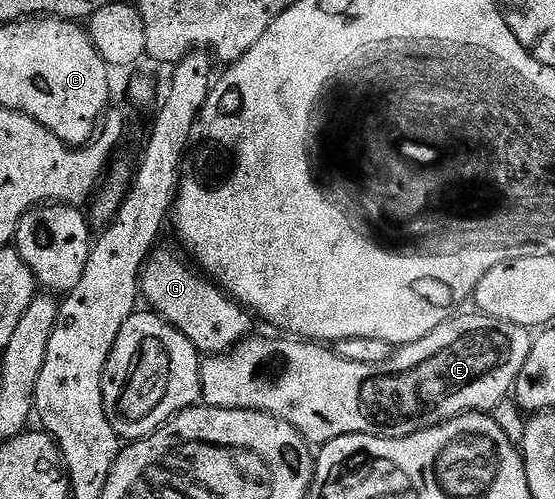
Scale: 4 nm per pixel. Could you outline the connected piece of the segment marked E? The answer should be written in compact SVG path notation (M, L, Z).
M478 312L470 313L471 314L460 313L458 316L452 316L448 318L446 322L443 322L437 328L433 328L433 332L429 332L429 336L425 336L424 338L422 338L421 340L417 340L416 342L411 342L407 346L398 347L398 349L396 349L394 353L392 353L391 358L389 360L385 360L381 364L353 364L349 360L341 360L341 356L339 354L336 354L334 349L328 348L326 345L323 344L316 344L310 340L296 340L294 337L291 336L275 336L279 338L255 338L256 336L248 336L244 338L238 346L235 346L232 350L227 351L227 353L213 354L204 357L202 361L200 361L199 375L201 376L202 405L212 406L213 408L229 408L230 410L256 410L257 412L272 414L273 416L277 416L281 420L285 420L289 424L293 424L293 428L297 428L297 432L301 432L301 436L303 437L303 439L305 439L308 444L315 448L322 448L323 445L325 445L325 443L327 443L329 440L337 440L337 436L349 436L350 434L372 434L373 436L381 436L382 438L404 438L405 436L409 436L410 434L421 432L422 430L424 430L425 428L429 428L430 426L440 426L441 423L453 420L454 418L456 418L457 416L461 416L462 414L485 414L488 412L494 412L494 410L497 408L497 404L508 401L509 395L512 393L512 391L514 391L515 381L519 379L521 368L525 368L525 360L527 359L527 357L529 356L529 352L531 351L533 334L532 331L528 329L528 327L518 326L517 324L509 324L505 320L490 318L487 314L481 314Z

